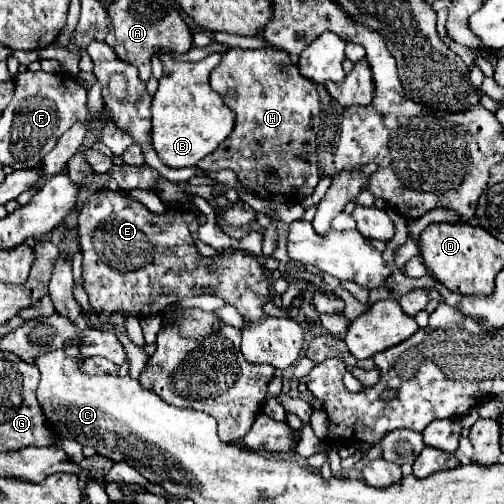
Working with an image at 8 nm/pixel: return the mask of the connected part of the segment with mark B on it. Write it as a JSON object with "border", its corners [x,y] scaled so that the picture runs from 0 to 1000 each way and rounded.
{"border":[[[321,105],[325,133],[313,181],[302,196],[302,292],[325,327],[341,335],[385,331],[401,312],[421,304],[464,256],[464,220],[452,216],[440,192],[417,173],[417,141],[433,129],[437,109],[421,105],[393,125],[349,121],[341,109]]]}

